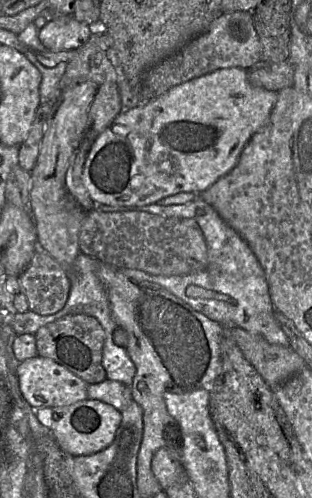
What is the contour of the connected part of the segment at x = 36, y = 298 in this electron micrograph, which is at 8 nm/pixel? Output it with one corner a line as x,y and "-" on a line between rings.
37,249
28,267
18,276
29,310
42,316
59,312
66,304
70,281
62,266

